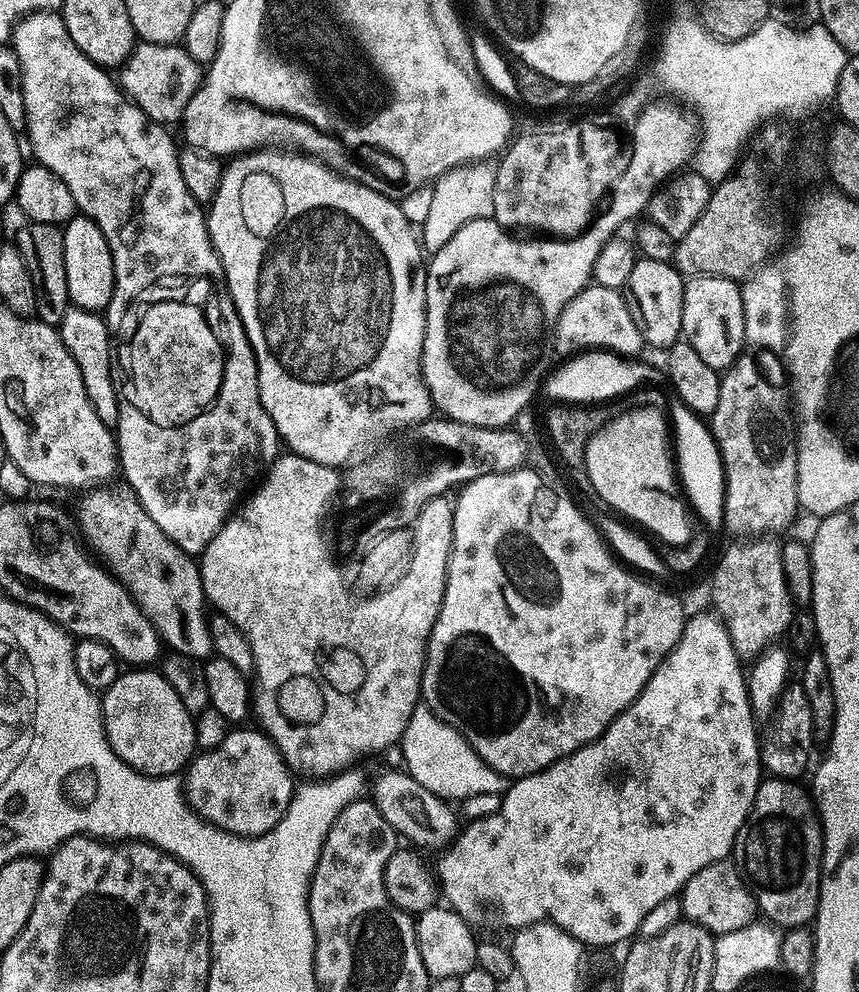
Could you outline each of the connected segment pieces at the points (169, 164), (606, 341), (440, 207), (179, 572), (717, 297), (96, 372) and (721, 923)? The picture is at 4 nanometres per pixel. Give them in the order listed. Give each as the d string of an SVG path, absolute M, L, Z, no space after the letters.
M35 11L24 16L15 25L10 37L10 44L11 47L15 48L18 54L18 62L22 66L24 118L28 140L32 143L32 152L40 159L37 160L39 167L49 168L59 180L66 182L66 190L70 190L70 194L74 194L74 202L77 209L83 215L89 216L98 226L98 230L102 230L102 234L110 246L116 277L132 275L140 276L136 278L147 278L160 272L201 272L204 276L219 277L222 272L220 259L208 233L206 212L190 194L190 190L186 190L186 182L183 181L182 170L180 169L180 152L178 147L176 148L175 142L172 141L171 134L168 133L171 131L165 125L158 124L155 120L150 120L148 115L142 109L137 108L132 100L122 95L117 81L113 78L112 81L108 77L111 75L105 69L101 68L99 64L95 64L86 54L82 54L82 50L78 50L78 46L73 42L66 30L63 15L57 14L55 11Z
M597 283L583 288L560 311L554 329L554 348L555 344L558 351L568 352L567 354L576 354L581 350L605 349L628 358L635 357L636 351L645 347L645 342L640 337L640 329L636 326L636 319L628 308L627 299L617 289L603 288Z
M467 162L457 165L449 172L437 176L431 185L430 214L426 214L422 225L422 244L429 253L435 254L466 222L486 220L494 217L494 186L496 168L488 162Z
M114 482L89 487L85 491L89 492L76 508L76 520L80 523L87 551L130 593L142 614L154 626L156 635L171 651L189 658L213 655L208 633L209 617L204 616L206 597L204 584L200 581L199 563L162 534L158 522L146 514L128 483L110 483Z
M694 276L691 277L684 285L684 309L682 310L682 336L683 339L694 350L698 350L698 358L702 358L702 362L706 362L706 366L717 370L727 370L736 363L741 355L740 347L745 347L744 339L744 303L742 302L742 294L740 293L741 285L734 280L727 280L725 276Z
M69 310L62 318L58 331L62 342L70 350L74 362L82 376L82 382L86 386L86 394L102 422L109 426L115 425L120 419L120 403L116 398L118 387L112 381L112 338L109 325L105 317L95 312L83 310Z
M722 859L698 870L698 874L694 874L694 878L690 878L690 882L686 882L682 889L683 915L693 923L703 925L713 934L742 930L758 916L756 897L749 881L737 865L736 869L728 863L727 859Z

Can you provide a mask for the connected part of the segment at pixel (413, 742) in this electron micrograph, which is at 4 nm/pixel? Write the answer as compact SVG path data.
M419 704L411 715L410 722L407 724L405 737L400 744L400 750L404 754L406 762L405 769L408 774L415 778L418 783L430 790L440 799L448 802L463 801L465 798L476 795L496 794L502 796L511 788L511 777L504 776L500 772L493 770L482 757L477 754L472 746L466 742L464 735L448 723L442 722L429 710L425 704Z

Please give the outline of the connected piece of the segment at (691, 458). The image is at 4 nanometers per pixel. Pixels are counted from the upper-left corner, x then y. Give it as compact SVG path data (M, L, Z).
M682 403L673 404L668 416L672 429L676 472L681 489L693 513L695 515L697 513L710 529L719 529L724 519L724 468L716 440L701 417Z

